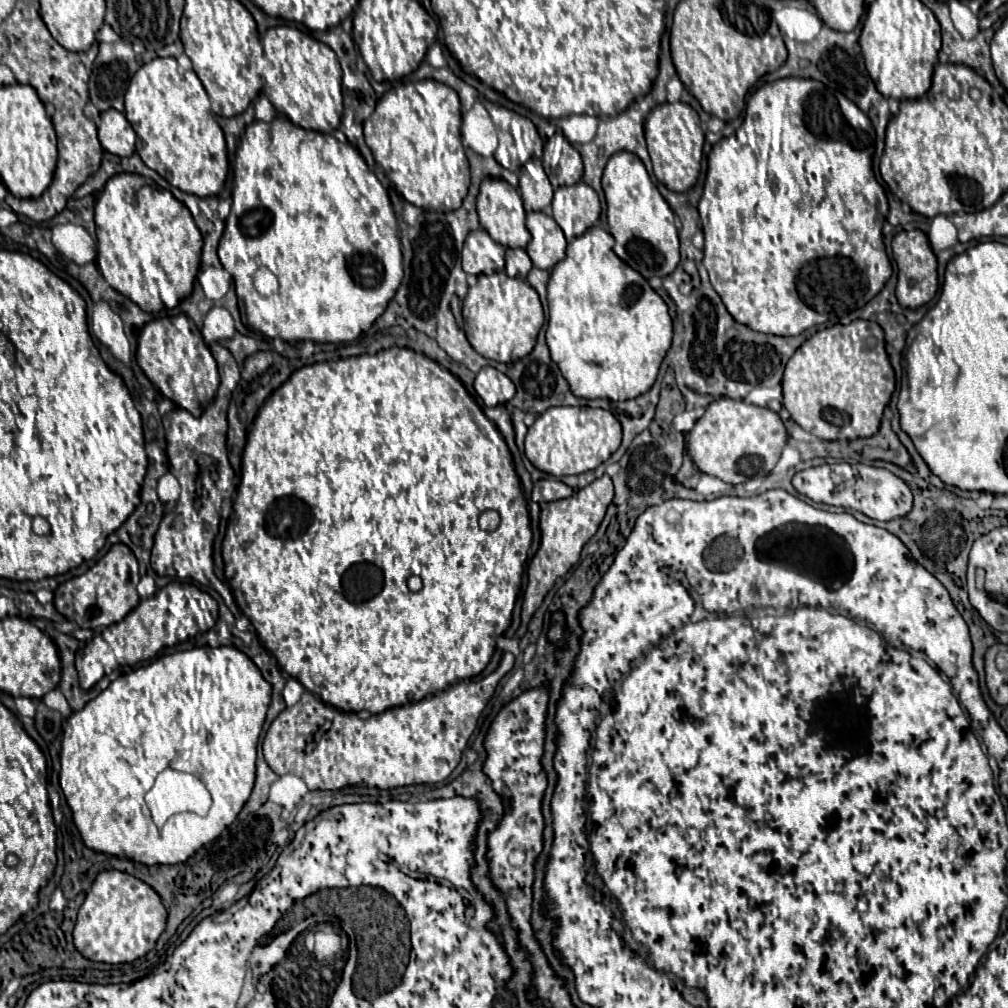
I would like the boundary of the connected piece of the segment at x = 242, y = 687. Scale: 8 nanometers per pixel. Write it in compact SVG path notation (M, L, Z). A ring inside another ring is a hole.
M196 647L190 651L176 651L176 653L156 657L152 663L142 665L142 667L118 677L96 699L88 701L80 711L74 711L64 723L62 749L60 749L60 787L64 791L66 803L72 811L74 825L76 825L84 845L88 845L90 849L94 849L98 853L114 855L120 859L130 859L130 861L136 861L142 865L176 865L176 863L188 861L206 843L212 843L238 817L238 813L242 811L244 803L248 801L248 797L252 793L252 785L256 779L256 747L258 747L258 737L262 733L262 725L266 721L268 697L272 697L272 685L268 685L268 681L264 681L264 677L260 677L260 669L256 669L256 665L252 665L252 659L246 653L242 653L240 649L234 649L234 647L216 647L216 649L214 647ZM164 769L176 769L176 771L196 775L210 791L214 805L210 807L210 813L206 817L190 817L190 813L176 815L172 823L164 825L164 835L160 835L160 831L154 825L150 811L144 803L144 795L154 785L156 775Z

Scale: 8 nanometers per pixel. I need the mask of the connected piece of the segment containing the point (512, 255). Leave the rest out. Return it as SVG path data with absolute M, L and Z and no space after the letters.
M506 249L506 273L508 277L524 279L532 269L532 261L524 249Z

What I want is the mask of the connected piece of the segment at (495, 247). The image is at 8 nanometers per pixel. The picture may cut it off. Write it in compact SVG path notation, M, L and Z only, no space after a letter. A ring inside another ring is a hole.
M484 229L470 231L462 249L462 269L472 275L504 271L504 247L492 241Z

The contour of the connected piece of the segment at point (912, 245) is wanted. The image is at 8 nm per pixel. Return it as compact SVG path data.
M918 229L896 233L894 241L892 241L892 255L898 265L898 285L896 285L898 303L902 307L916 309L916 307L922 307L928 301L932 301L939 290L938 263L936 255L930 249L927 235Z

